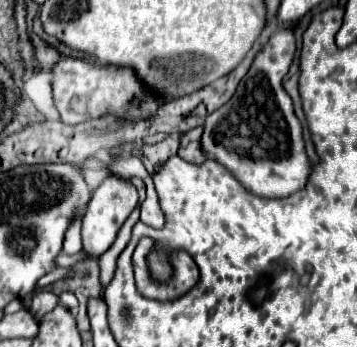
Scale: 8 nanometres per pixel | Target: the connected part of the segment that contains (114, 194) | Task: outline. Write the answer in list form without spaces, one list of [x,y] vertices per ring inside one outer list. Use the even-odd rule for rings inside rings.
[[[117,176],[107,177],[93,193],[93,199],[87,205],[87,211],[83,215],[83,249],[91,257],[99,257],[109,249],[109,245],[115,241],[115,237],[95,237],[95,223],[105,227],[113,223],[113,219],[135,207],[139,200],[137,189],[130,180],[124,180]]]

